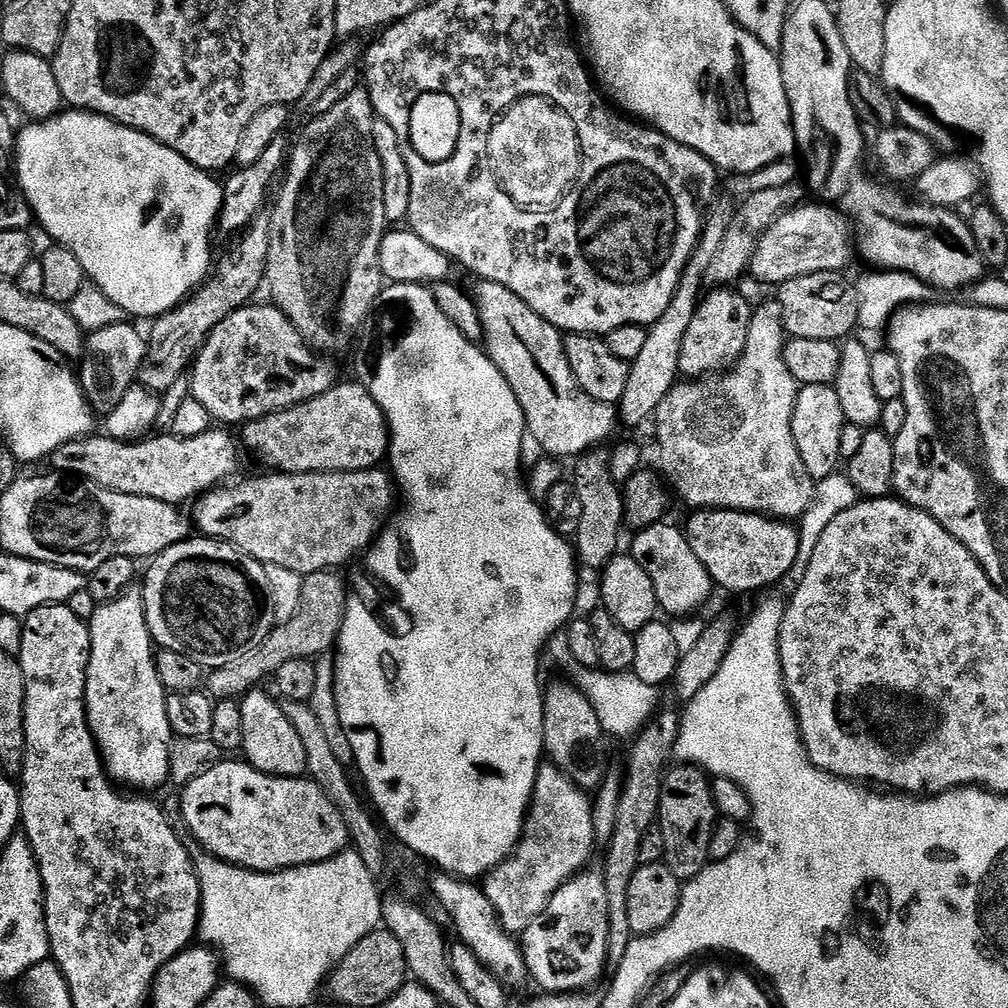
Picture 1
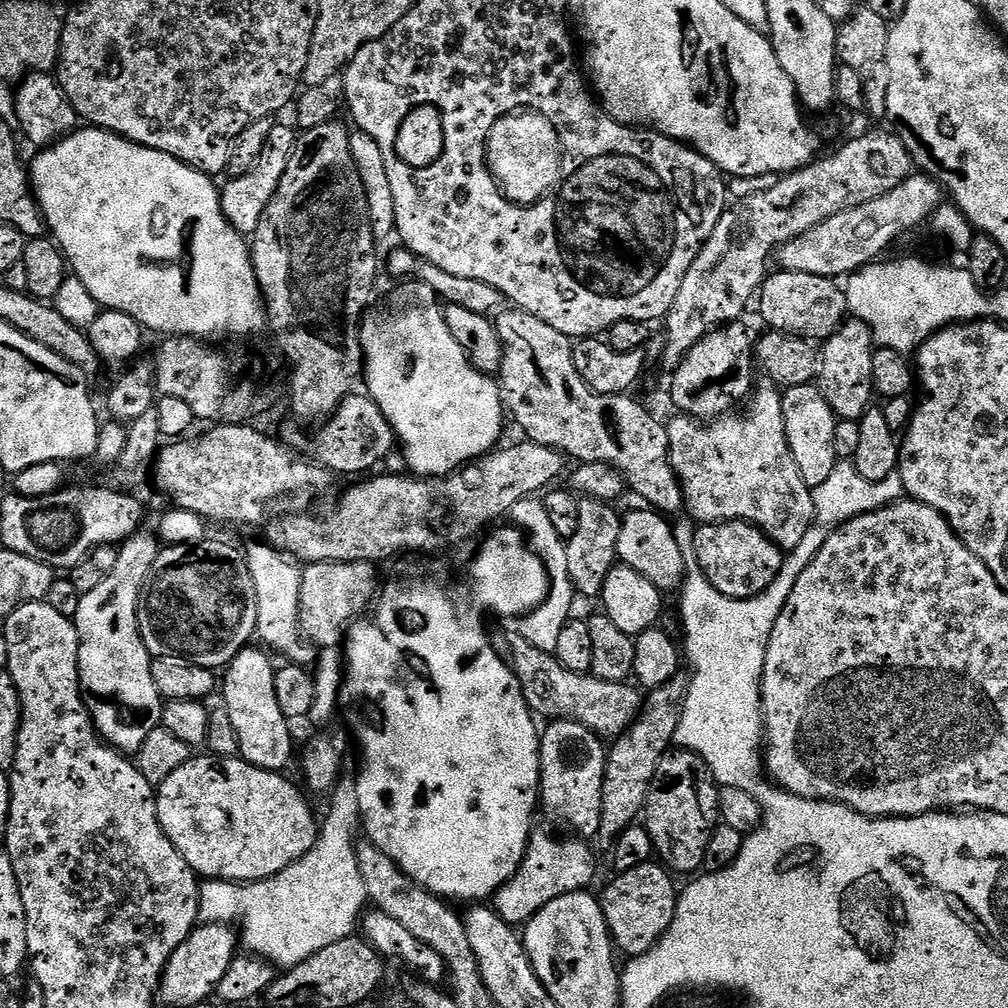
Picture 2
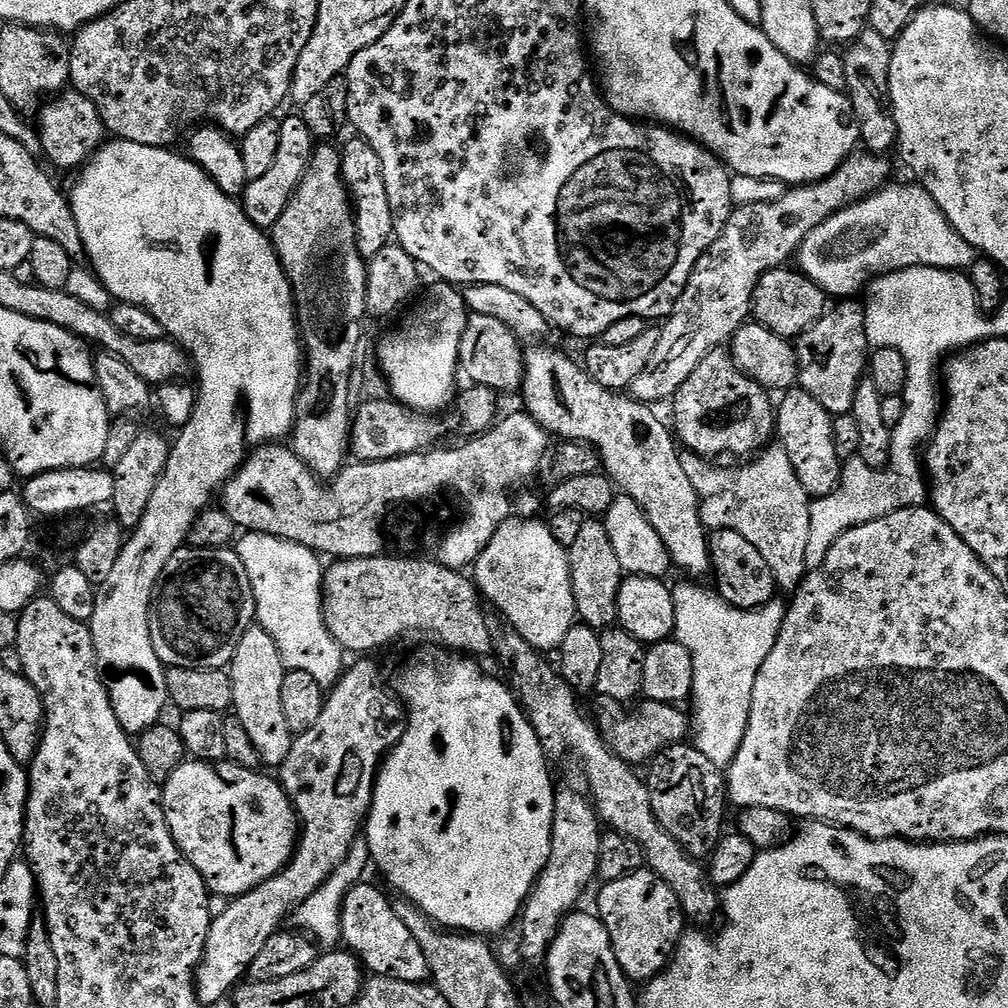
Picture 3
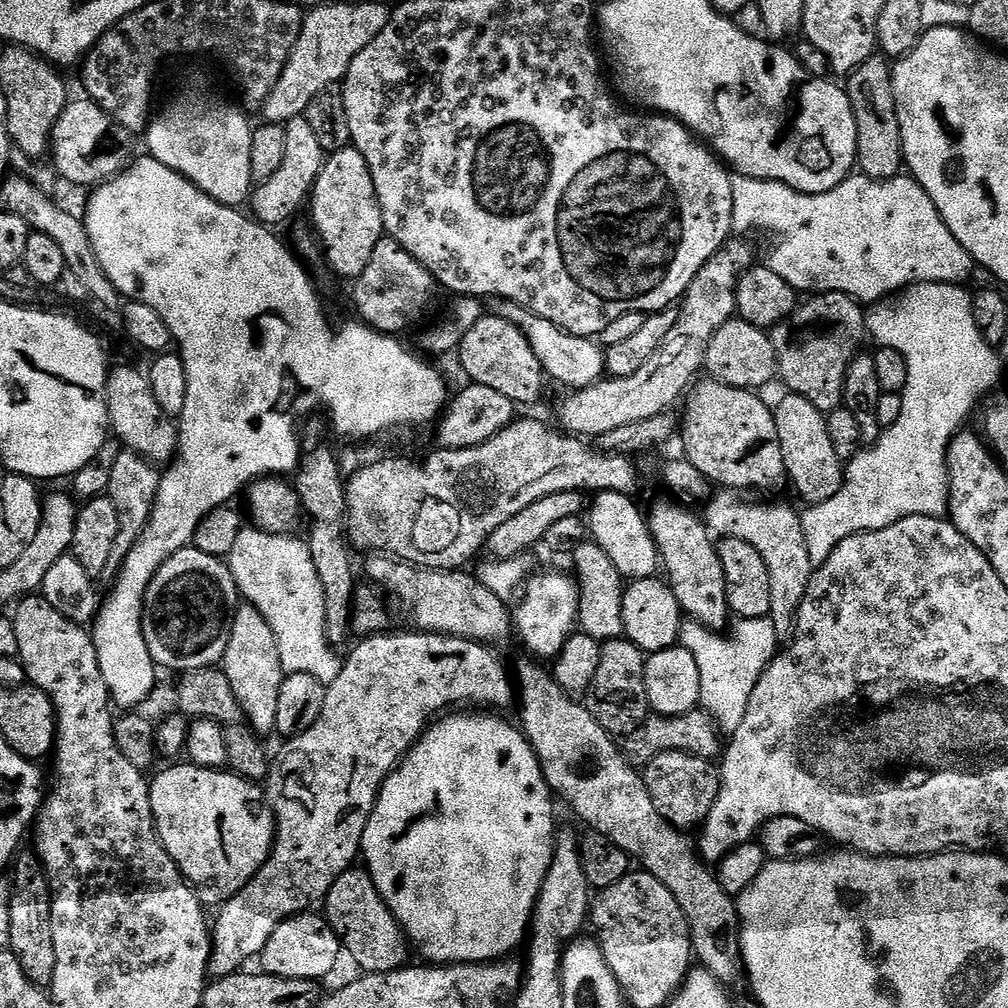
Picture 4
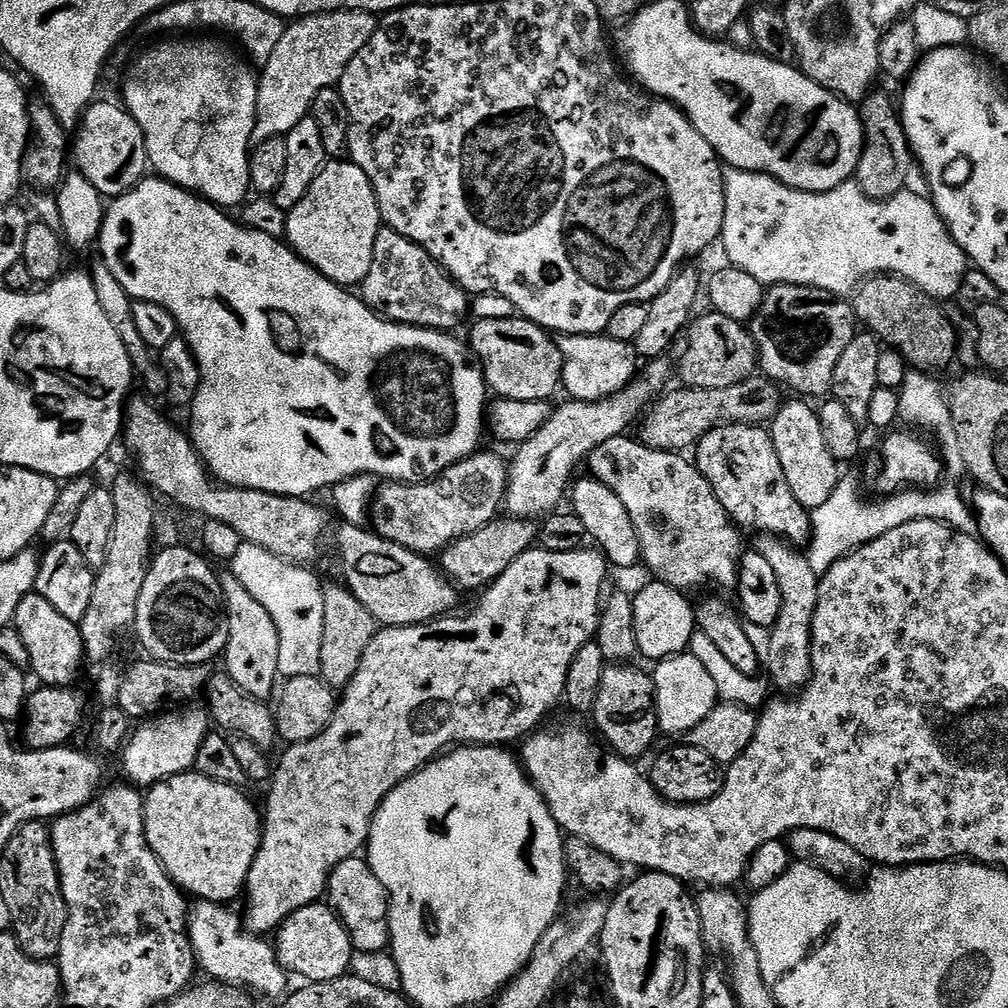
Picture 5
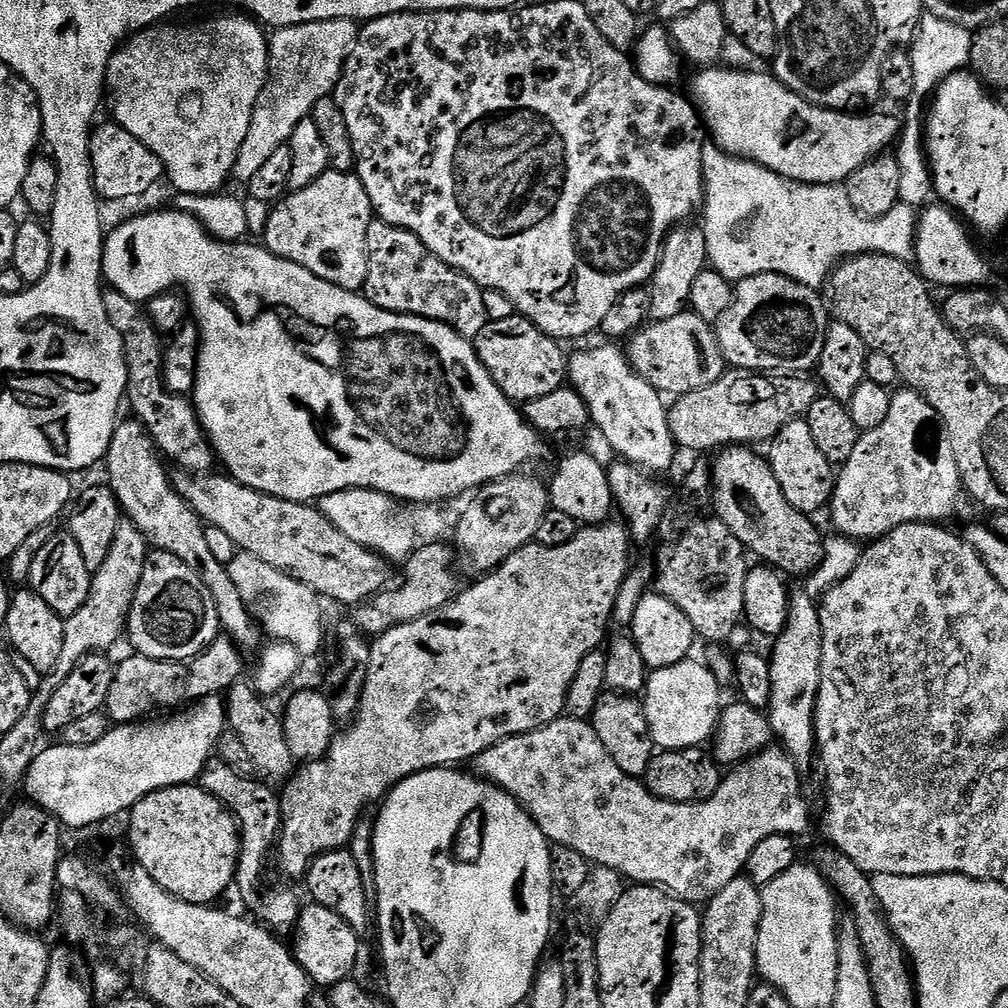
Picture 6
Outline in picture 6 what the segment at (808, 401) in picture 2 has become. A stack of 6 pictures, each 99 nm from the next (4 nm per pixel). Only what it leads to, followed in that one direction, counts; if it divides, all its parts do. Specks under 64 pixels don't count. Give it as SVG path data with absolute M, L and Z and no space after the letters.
M801 418L782 426L778 434L767 445L766 459L778 478L778 486L782 486L782 494L786 494L786 502L794 506L794 510L817 514L829 507L834 487L834 466L818 450L807 419Z

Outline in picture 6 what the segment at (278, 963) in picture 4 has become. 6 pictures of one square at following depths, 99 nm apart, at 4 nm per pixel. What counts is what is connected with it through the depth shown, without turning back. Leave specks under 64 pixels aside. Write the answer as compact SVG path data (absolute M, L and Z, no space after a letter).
M305 903L300 909L300 917L294 929L296 961L306 970L313 985L320 984L331 990L353 975L360 960L361 937L344 921L337 912L321 904Z

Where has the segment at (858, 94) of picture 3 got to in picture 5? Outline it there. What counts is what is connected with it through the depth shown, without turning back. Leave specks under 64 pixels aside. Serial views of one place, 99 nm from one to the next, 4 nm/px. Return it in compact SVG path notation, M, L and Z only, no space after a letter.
M873 90L859 101L858 111L864 127L864 149L854 170L855 183L872 200L889 200L894 194L905 191L908 171L914 168L912 147L908 144L904 124L894 100L884 92Z

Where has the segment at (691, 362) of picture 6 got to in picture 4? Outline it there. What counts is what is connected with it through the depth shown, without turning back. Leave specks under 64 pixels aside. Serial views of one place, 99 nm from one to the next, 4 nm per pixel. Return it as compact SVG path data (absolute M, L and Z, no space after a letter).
M739 318L726 321L710 338L708 349L705 350L703 367L708 370L707 375L713 380L726 386L749 390L764 390L760 388L766 387L778 376L771 335L765 329Z

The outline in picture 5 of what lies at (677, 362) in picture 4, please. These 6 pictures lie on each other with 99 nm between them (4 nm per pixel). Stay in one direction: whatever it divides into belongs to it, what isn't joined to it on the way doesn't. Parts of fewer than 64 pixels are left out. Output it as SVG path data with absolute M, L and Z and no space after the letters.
M664 358L651 361L644 377L641 375L633 379L621 392L616 392L605 400L586 402L569 399L568 404L553 410L542 430L538 430L538 434L534 434L515 449L516 457L510 460L508 469L508 488L504 491L503 511L517 520L530 521L535 521L536 516L544 518L555 513L559 509L556 507L563 500L565 503L566 493L577 475L576 467L579 464L581 467L587 461L588 455L598 446L602 446L602 442L625 435L629 431L628 427L632 423L635 425L645 409L657 399L658 393L665 387L663 384L668 380L666 361Z

